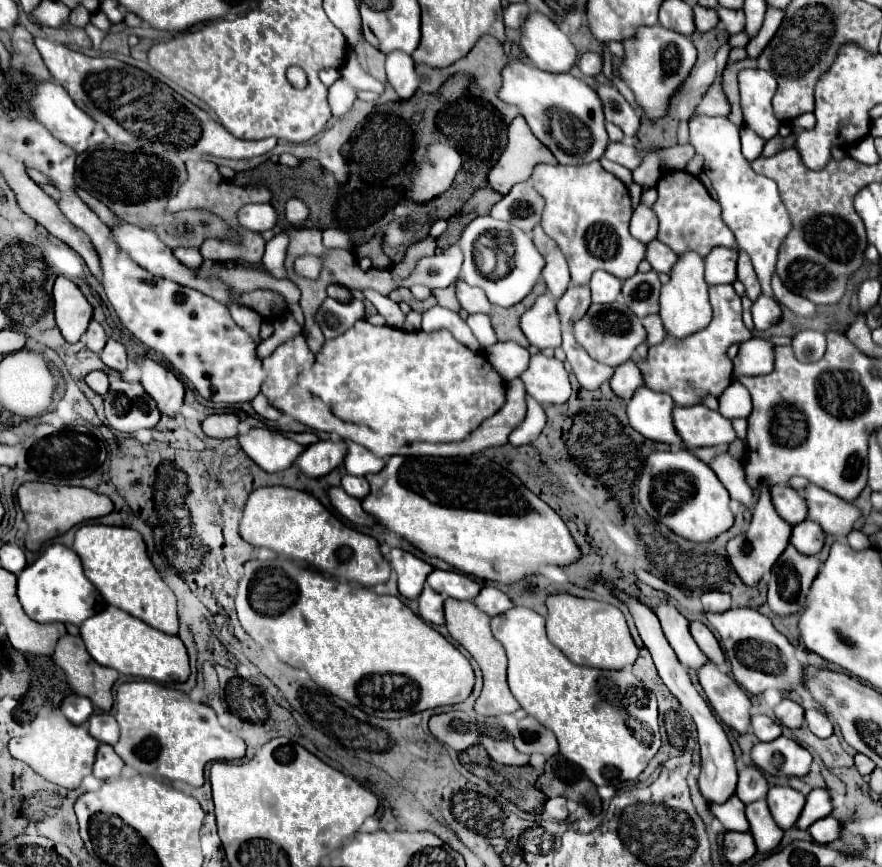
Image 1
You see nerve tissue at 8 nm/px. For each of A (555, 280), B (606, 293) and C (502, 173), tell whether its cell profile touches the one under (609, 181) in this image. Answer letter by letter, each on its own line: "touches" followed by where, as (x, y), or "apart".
A: touches (556, 243)
B: touches (607, 272)
C: touches (541, 163)

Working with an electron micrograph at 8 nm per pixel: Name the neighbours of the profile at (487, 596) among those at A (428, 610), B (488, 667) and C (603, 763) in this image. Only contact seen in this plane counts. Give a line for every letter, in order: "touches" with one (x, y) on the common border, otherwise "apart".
A: apart
B: touches (480, 609)
C: touches (502, 613)

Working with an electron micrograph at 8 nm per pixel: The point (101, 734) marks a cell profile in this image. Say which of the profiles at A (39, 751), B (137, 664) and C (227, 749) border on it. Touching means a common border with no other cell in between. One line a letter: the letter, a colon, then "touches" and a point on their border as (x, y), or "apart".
A: touches (92, 735)
B: apart
C: touches (119, 729)

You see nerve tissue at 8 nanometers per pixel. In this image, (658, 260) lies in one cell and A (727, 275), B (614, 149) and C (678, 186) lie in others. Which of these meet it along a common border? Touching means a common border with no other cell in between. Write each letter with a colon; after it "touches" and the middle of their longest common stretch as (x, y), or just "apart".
A: apart
B: apart
C: touches (667, 246)

